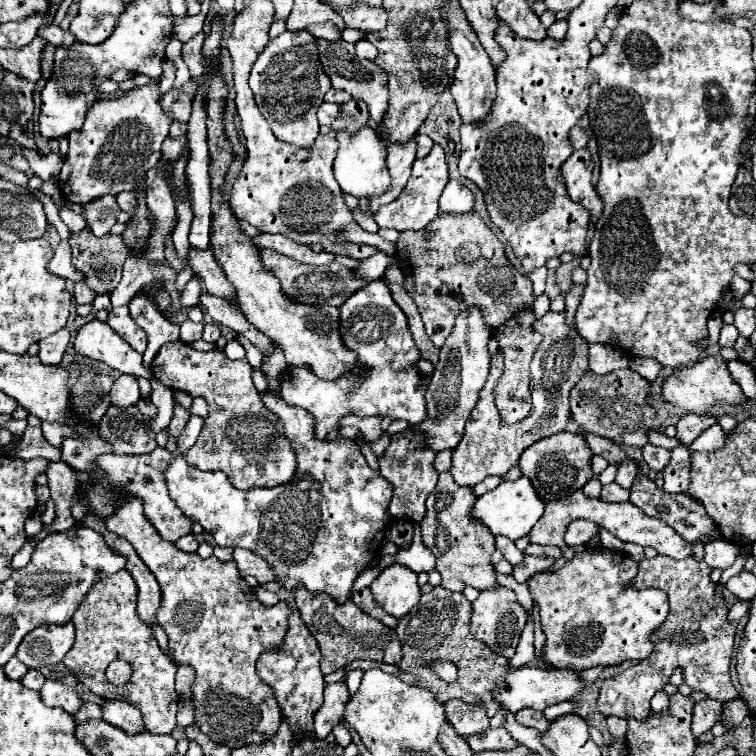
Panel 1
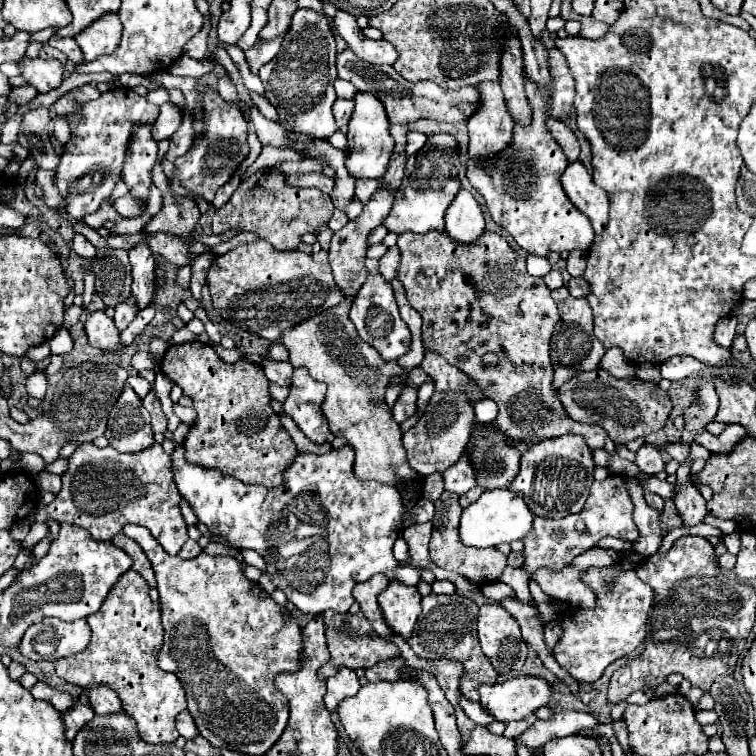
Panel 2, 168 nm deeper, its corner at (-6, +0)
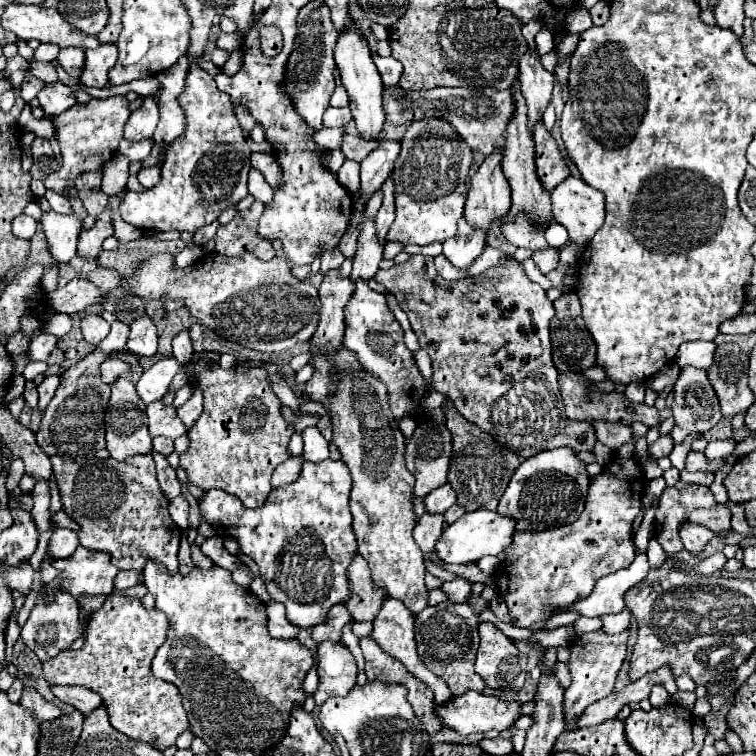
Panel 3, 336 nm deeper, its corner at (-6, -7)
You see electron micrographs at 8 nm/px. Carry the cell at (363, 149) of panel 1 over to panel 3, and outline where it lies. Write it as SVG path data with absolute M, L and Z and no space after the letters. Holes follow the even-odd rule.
M357 26L339 34L339 42L335 46L335 62L337 62L337 68L341 70L341 80L343 80L343 86L345 86L347 94L349 94L349 100L351 100L349 108L353 112L353 120L357 124L357 130L359 130L361 138L379 142L379 134L383 132L383 126L385 126L385 112L381 108L383 82L381 82L377 66L371 58L369 46L367 46L367 42L361 36Z

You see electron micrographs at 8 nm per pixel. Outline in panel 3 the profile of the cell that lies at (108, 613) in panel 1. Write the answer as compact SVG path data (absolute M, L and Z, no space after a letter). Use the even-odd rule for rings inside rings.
M109 594L109 598L103 602L103 606L93 612L91 622L87 626L87 642L81 650L73 650L65 654L59 654L57 658L51 658L49 662L43 662L43 676L49 684L55 686L83 686L93 692L97 692L103 698L103 704L109 712L109 722L115 730L121 734L137 740L147 742L155 746L157 750L167 750L169 746L175 746L177 736L189 728L187 714L181 704L179 690L163 680L157 680L151 674L151 660L157 652L157 648L165 642L167 636L167 618L157 608L145 608L139 598L129 598L125 594Z

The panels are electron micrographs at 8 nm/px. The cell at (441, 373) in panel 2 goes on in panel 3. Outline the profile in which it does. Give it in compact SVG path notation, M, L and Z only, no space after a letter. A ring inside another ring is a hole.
M445 398L441 408L445 408L447 428L453 432L453 456L451 456L451 468L449 468L447 482L457 492L457 502L467 512L473 512L477 508L497 510L497 504L499 504L499 500L501 500L501 496L503 496L513 472L521 464L519 456L513 454L511 450L507 450L505 446L501 446L487 432L483 432L481 428L477 428L469 420L465 420L455 410L455 404L453 404L451 398Z

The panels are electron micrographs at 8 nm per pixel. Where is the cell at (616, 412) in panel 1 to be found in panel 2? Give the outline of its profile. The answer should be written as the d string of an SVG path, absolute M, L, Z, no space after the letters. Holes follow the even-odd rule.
M593 369L565 381L559 387L559 397L573 421L601 425L617 445L633 441L637 437L647 437L663 429L671 413L669 395L661 391L655 383L647 383L637 377L615 379L603 369Z

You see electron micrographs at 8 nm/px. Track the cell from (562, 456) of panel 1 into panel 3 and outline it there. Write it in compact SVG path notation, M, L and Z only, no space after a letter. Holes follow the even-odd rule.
M553 448L543 454L535 454L519 464L515 470L501 502L499 512L517 518L517 530L541 532L557 526L575 522L585 504L591 478L585 470L585 464L569 448Z

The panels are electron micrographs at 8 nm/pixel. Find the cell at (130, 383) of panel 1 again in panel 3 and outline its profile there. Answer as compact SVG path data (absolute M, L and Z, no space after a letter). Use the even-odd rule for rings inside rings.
M163 358L159 362L155 362L151 368L147 368L143 372L143 376L139 378L139 382L135 384L139 398L145 404L151 404L155 400L161 400L163 394L167 392L173 376L177 372L181 372L181 364L175 358Z

